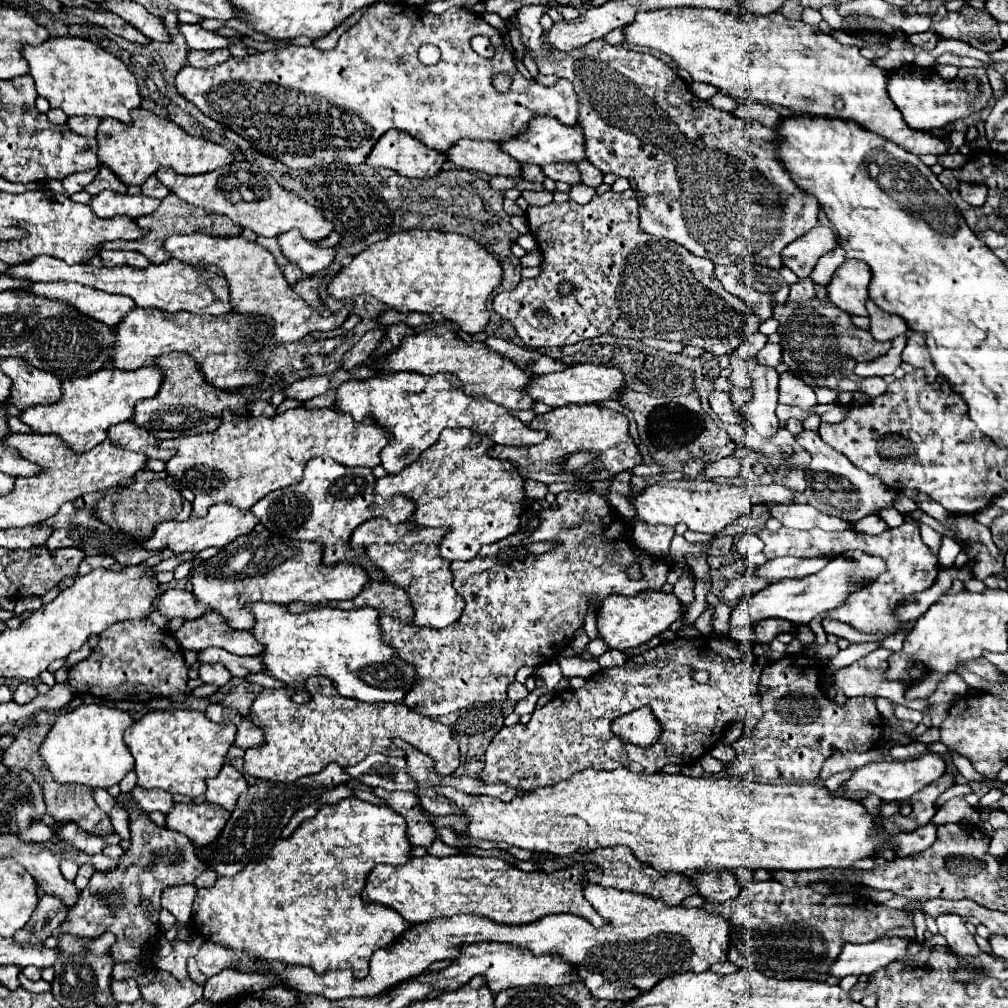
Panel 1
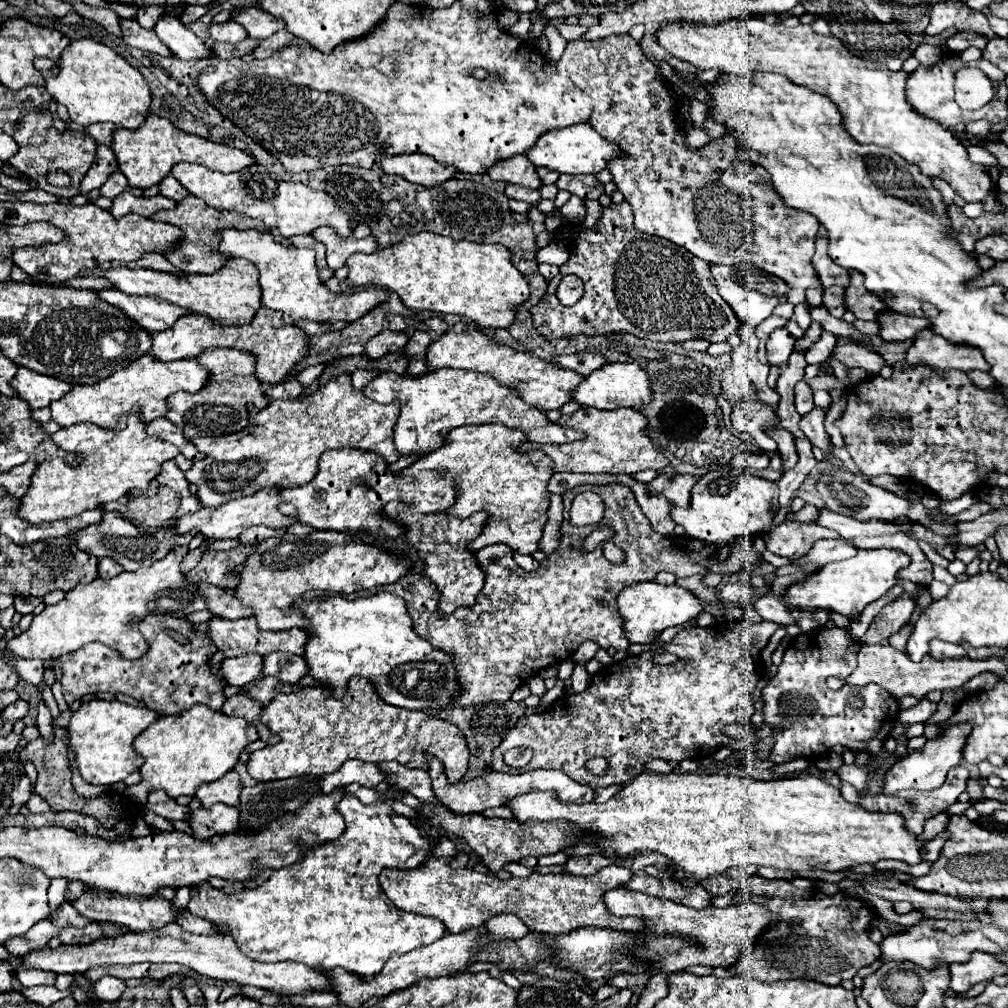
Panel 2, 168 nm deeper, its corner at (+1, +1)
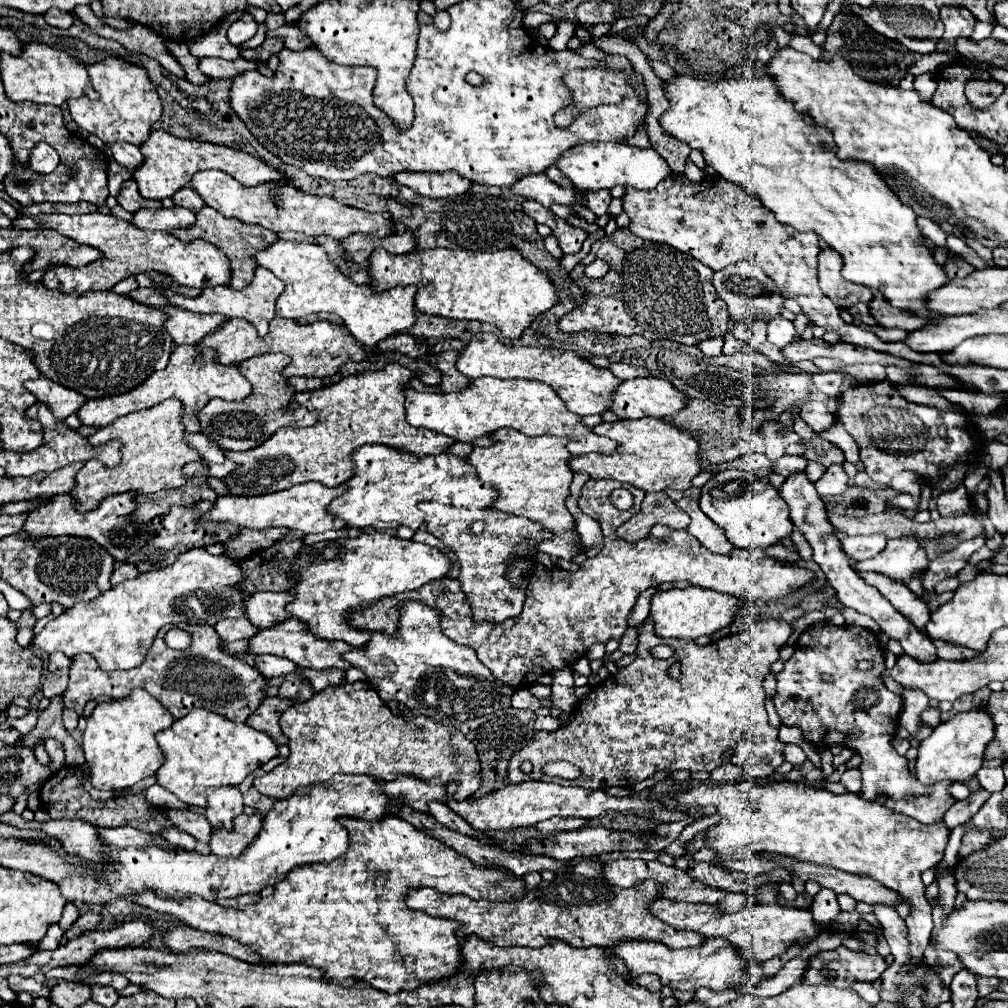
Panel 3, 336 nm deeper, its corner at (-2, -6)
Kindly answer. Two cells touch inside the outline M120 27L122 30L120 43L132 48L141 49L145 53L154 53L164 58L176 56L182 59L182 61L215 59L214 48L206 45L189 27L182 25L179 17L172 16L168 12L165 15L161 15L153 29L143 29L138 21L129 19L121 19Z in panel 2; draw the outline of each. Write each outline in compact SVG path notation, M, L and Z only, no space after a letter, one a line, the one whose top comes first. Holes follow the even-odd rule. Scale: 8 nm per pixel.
M166 12L153 29L158 38L172 50L173 56L182 61L215 59L214 48L206 45L189 27L182 25L179 17Z
M121 19L120 27L122 30L120 43L141 49L145 53L161 55L164 58L173 56L172 50L158 38L154 29L143 29L138 21L129 19Z

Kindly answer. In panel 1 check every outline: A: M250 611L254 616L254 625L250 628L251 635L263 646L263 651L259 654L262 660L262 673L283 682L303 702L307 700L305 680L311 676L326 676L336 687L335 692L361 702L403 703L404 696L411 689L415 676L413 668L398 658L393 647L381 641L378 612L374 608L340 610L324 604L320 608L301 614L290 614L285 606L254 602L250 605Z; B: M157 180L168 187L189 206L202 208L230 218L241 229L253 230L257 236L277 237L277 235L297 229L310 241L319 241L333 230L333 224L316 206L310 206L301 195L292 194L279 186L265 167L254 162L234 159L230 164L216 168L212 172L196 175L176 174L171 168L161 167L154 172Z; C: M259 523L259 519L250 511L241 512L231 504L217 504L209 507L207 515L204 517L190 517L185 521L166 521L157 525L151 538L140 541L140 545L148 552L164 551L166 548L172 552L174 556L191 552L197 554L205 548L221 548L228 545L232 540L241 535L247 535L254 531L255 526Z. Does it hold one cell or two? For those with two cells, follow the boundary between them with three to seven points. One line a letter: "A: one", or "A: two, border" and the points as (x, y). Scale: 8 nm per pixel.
A: one
B: one
C: one

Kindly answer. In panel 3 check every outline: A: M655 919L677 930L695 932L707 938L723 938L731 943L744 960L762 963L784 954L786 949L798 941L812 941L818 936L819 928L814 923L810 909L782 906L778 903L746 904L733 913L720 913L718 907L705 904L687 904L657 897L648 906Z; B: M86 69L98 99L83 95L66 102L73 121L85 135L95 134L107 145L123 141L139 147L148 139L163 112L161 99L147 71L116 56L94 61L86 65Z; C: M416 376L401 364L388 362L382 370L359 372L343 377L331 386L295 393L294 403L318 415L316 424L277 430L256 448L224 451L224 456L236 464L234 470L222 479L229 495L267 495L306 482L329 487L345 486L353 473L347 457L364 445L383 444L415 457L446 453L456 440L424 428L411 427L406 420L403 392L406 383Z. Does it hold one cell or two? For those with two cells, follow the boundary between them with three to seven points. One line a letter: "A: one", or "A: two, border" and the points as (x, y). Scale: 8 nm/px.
A: one
B: one
C: one

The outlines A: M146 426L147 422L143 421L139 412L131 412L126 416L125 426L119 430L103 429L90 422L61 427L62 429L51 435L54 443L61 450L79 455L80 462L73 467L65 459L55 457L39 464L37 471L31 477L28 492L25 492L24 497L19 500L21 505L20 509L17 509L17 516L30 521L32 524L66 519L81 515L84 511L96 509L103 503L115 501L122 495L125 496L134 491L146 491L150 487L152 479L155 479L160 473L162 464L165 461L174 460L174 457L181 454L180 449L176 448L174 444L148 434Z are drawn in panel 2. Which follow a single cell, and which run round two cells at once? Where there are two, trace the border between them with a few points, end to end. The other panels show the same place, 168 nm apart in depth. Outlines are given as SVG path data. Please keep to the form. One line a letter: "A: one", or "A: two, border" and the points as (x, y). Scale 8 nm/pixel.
A: one

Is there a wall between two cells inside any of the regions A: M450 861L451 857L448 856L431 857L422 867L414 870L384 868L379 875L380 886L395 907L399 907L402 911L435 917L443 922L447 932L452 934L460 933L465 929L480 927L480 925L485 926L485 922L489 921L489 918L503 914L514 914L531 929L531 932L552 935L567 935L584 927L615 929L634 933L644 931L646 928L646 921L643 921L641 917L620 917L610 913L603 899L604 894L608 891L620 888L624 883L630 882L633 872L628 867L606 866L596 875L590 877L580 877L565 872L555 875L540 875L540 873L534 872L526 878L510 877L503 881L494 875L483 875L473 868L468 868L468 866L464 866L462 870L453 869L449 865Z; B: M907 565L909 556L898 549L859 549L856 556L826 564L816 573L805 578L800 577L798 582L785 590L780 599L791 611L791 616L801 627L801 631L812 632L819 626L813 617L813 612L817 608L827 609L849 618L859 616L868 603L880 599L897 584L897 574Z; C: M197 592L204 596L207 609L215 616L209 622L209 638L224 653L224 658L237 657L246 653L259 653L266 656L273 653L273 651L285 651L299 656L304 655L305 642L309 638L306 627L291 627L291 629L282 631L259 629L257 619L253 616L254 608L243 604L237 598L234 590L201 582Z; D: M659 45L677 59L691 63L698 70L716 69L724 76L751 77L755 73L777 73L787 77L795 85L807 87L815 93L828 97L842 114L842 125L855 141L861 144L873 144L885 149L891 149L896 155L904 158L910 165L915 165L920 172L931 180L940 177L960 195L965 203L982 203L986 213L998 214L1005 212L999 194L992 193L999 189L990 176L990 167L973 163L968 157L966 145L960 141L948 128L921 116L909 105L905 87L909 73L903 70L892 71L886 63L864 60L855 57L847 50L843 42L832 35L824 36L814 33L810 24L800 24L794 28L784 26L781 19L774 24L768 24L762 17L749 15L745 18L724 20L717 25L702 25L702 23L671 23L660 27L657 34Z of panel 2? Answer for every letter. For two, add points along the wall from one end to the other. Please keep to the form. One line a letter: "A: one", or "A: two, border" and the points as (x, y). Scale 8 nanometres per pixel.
A: one
B: one
C: two, border (252, 616), (248, 615), (234, 619), (215, 617)
D: one

